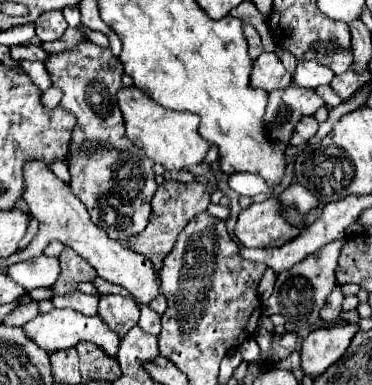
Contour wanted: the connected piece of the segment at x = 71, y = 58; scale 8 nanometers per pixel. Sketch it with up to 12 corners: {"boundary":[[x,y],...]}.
{"boundary":[[83,38],[45,68],[77,118],[73,194],[111,238],[141,232],[157,182],[125,136],[123,64]]}

